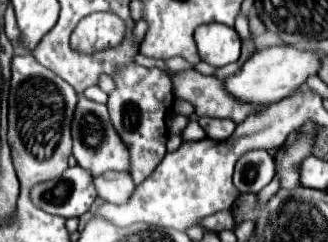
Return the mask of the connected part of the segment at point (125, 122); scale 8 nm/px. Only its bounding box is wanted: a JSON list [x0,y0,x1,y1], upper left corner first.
[108,63,174,183]

